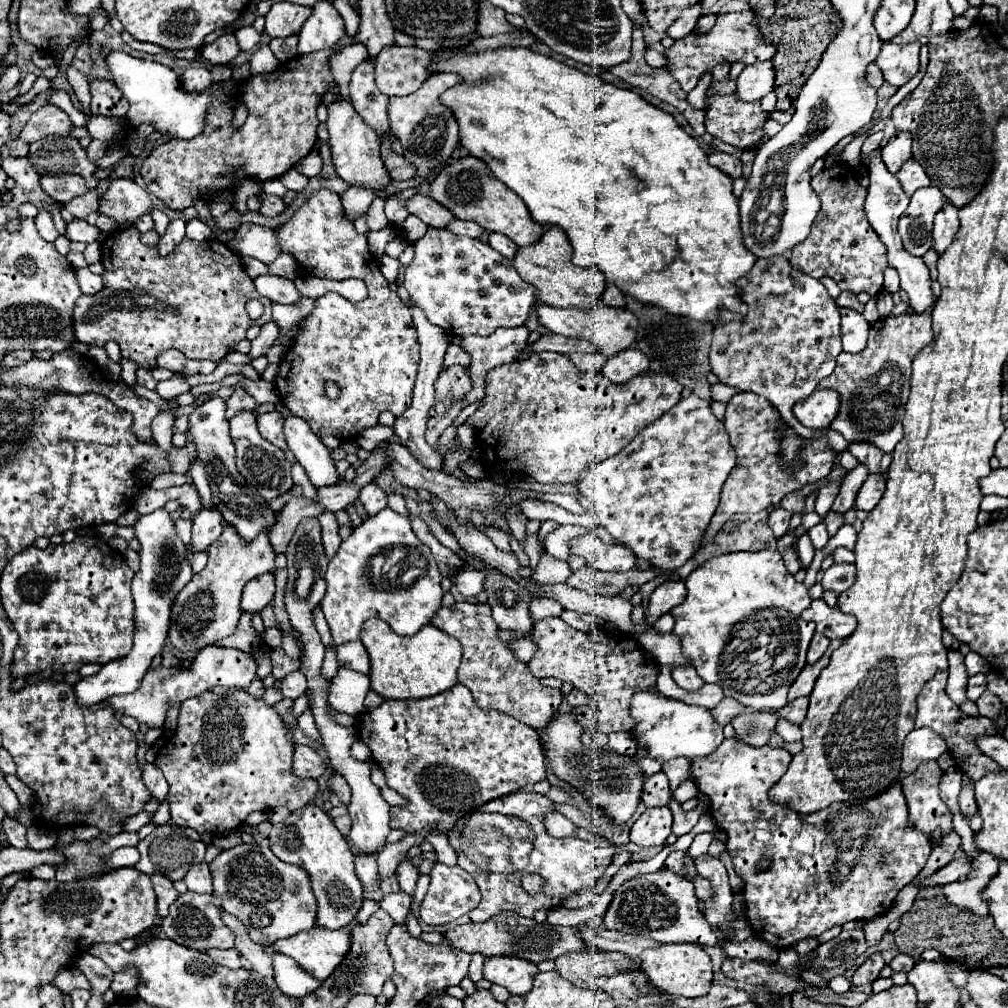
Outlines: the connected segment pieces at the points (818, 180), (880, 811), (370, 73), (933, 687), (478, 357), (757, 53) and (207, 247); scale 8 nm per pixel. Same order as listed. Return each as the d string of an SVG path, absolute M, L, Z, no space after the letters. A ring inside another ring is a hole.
M835 164L833 168L819 172L811 180L811 186L821 200L821 210L811 226L809 238L793 248L791 266L813 278L829 276L839 284L841 290L877 296L883 290L887 256L879 236L873 232L869 220L865 220L863 202L867 190L859 184L855 172L847 164Z
M725 738L715 752L711 752L709 756L699 756L699 758L693 758L689 760L691 762L691 780L695 782L695 786L699 788L699 792L707 794L711 798L711 816L715 818L717 826L721 830L727 832L727 850L729 850L729 856L733 860L733 868L735 872L745 880L745 888L743 888L743 898L745 898L745 906L747 906L747 918L749 918L749 924L753 928L753 932L763 938L765 942L769 942L771 946L775 948L791 948L795 946L799 940L803 938L811 938L811 936L821 936L825 930L837 926L837 924L845 924L845 922L867 922L883 912L889 910L889 906L893 904L897 892L907 886L925 866L929 854L931 854L931 842L929 838L923 834L923 832L917 832L913 828L913 824L909 822L909 812L907 812L907 802L905 802L905 796L901 792L901 786L899 784L893 784L893 788L889 788L889 792L883 792L881 796L877 796L877 800L863 800L863 802L835 802L831 804L829 808L821 810L821 812L815 812L813 816L801 816L799 812L793 812L781 804L775 804L769 800L769 789L785 774L791 762L791 754L783 748L771 748L771 746L765 746L765 748L753 748L753 746L745 746L741 744L739 740L735 738ZM761 856L769 856L773 860L771 868L767 872L757 872L757 860Z
M371 60L361 62L353 70L349 90L351 90L351 104L361 114L361 118L365 120L365 124L369 124L375 132L387 132L387 102L389 102L389 98L381 96L381 92L375 86L375 68L373 68Z
M937 672L921 690L919 698L917 698L917 720L915 726L927 726L931 730L935 730L937 734L941 734L947 740L947 748L953 754L957 766L961 768L961 772L965 772L973 782L981 780L981 776L985 776L987 772L999 772L1001 768L997 766L995 760L989 760L989 756L985 756L979 746L977 746L977 738L979 736L991 736L997 734L997 726L983 716L967 716L961 712L961 708L945 694L945 682L947 682L947 672Z
M527 326L517 328L499 328L493 336L463 336L461 348L471 356L471 364L467 368L473 390L465 396L465 404L473 404L485 396L485 376L489 370L515 362L519 352L525 348L529 338Z
M747 8L743 12L719 14L717 24L705 34L689 32L681 40L675 40L675 44L665 50L665 58L667 58L665 68L673 74L673 78L679 82L679 86L685 92L691 92L697 86L701 74L711 70L719 62L725 62L725 60L737 62L739 60L745 66L749 66L749 64L771 60L775 56L775 52L777 52L775 44L767 42L765 34L759 30L759 22L757 22L755 12L751 8Z
M133 226L109 234L109 238L101 244L101 262L105 266L105 288L93 296L81 296L77 300L73 310L75 340L89 346L105 346L105 342L115 340L121 346L123 358L137 362L139 368L155 368L157 352L169 348L181 350L187 358L207 358L213 362L221 362L229 352L235 350L237 342L245 338L249 326L263 326L271 320L271 300L255 290L253 280L245 276L241 258L217 238L205 242L185 238L177 246L177 252L173 252L173 256L163 258L159 256L155 246L141 244L139 230ZM253 298L265 306L265 312L257 322L251 320L245 310L245 304Z

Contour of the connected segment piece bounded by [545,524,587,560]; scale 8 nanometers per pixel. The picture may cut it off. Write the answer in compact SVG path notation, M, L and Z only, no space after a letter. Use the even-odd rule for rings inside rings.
M557 526L553 532L547 534L545 538L545 550L551 552L553 556L561 558L561 560L567 560L569 552L569 540L577 538L577 536L583 536L587 530L583 526Z

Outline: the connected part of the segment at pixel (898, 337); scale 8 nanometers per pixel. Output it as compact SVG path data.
M932 310L923 314L899 314L887 316L873 324L869 332L869 344L861 354L841 352L833 376L821 380L819 388L831 388L841 396L837 418L831 422L831 430L839 432L849 444L869 442L883 452L893 448L903 438L905 404L911 390L911 362L929 340L933 340Z

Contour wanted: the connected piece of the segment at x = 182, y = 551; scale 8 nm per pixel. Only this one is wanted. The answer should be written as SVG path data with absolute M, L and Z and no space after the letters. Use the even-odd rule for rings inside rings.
M159 508L151 514L141 516L133 528L135 528L135 538L139 540L139 546L141 546L139 548L141 566L131 580L131 592L135 600L133 648L127 656L105 664L95 676L81 678L75 684L77 704L81 706L91 706L117 694L131 694L139 688L143 676L147 674L151 666L151 660L157 654L161 654L165 646L169 624L171 624L171 608L175 604L175 598L193 576L191 566L187 562L187 546L179 540L175 532L175 522L165 508Z

